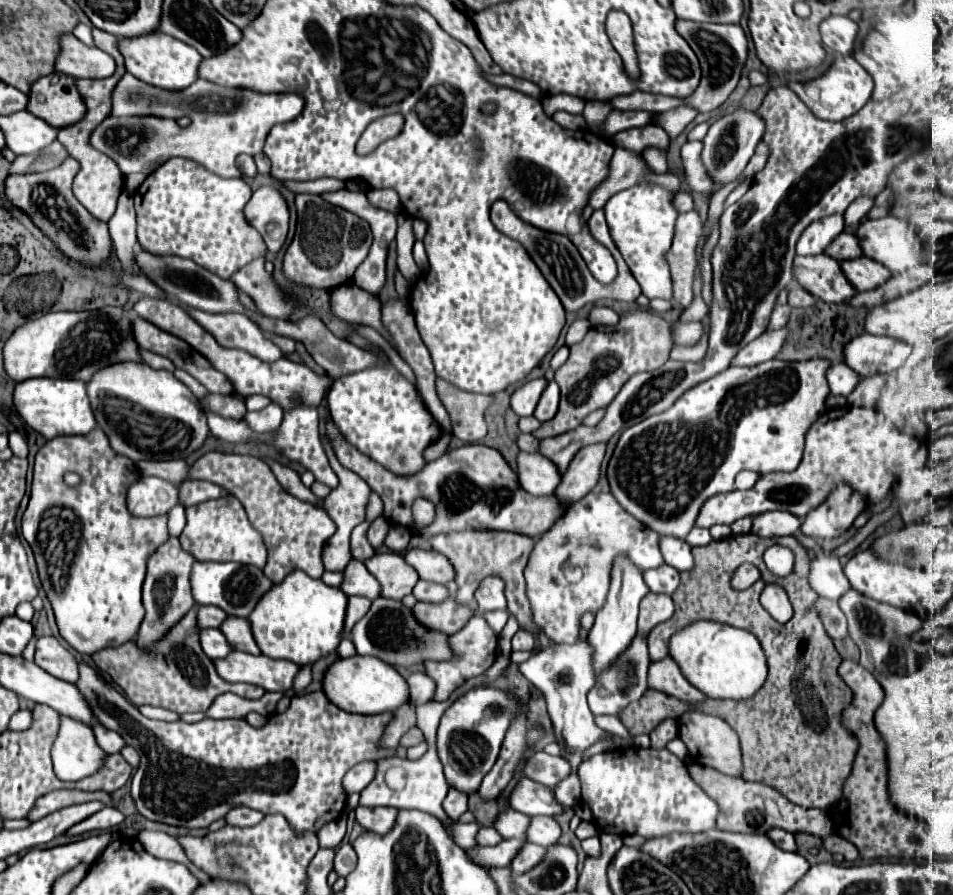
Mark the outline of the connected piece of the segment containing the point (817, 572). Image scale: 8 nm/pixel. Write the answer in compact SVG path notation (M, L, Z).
M820 552L810 562L808 584L818 596L834 600L838 600L846 590L850 590L850 584L842 572L838 556L832 556L830 552Z

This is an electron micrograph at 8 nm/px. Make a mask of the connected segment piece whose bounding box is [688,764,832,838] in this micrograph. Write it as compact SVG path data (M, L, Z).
M690 764L688 772L694 778L694 782L718 804L718 808L720 808L718 820L716 820L718 830L766 834L770 828L778 826L792 834L806 832L806 834L814 834L818 838L832 832L832 822L828 820L826 812L814 810L814 808L800 808L800 806L792 804L788 798L784 798L778 790L774 790L762 782L746 782L742 778L726 778L724 774L718 774L716 770L702 766L702 764Z

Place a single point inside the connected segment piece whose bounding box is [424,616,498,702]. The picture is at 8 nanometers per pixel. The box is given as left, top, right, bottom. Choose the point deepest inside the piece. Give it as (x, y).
(474, 646)

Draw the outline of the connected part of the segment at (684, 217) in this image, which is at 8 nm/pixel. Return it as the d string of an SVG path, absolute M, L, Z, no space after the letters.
M692 210L680 214L674 226L672 246L666 252L666 262L670 266L672 284L674 284L674 302L682 308L688 308L692 302L692 276L694 276L694 250L702 234L700 216Z

